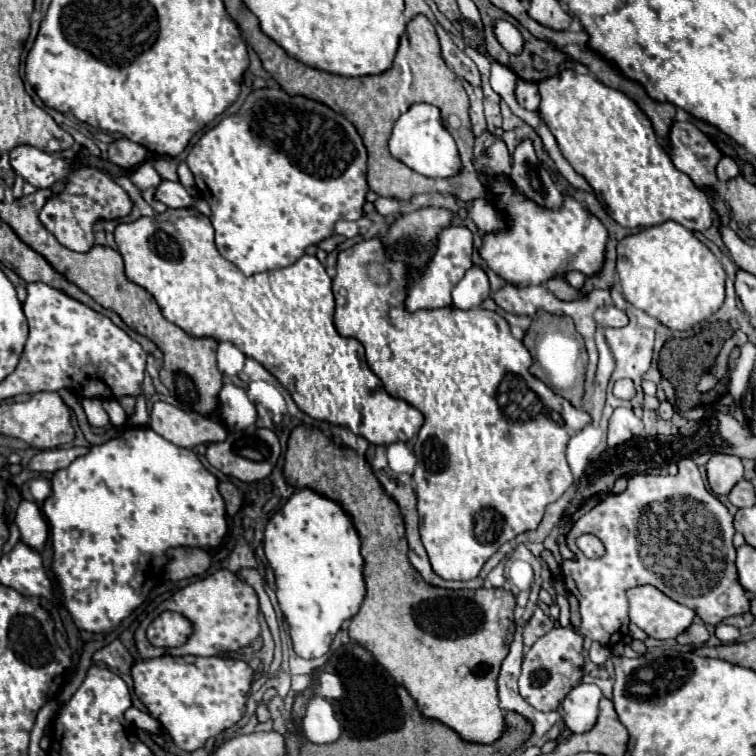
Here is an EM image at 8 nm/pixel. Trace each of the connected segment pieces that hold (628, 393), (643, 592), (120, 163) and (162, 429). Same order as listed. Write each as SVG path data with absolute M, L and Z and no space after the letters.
M618 380L614 384L614 396L622 398L622 400L630 400L634 396L634 382L632 380Z
M636 586L628 590L630 622L642 628L650 638L668 640L682 634L694 620L694 610L674 602L654 586Z
M120 138L108 146L108 160L118 168L132 170L146 162L146 148L130 142L128 138Z
M154 402L148 426L168 442L182 448L224 442L228 436L226 428L216 420L204 418L196 412L184 412L166 402Z

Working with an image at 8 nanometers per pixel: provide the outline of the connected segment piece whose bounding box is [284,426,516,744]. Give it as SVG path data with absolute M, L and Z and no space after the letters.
M298 426L292 430L288 438L286 456L284 456L284 478L292 488L308 486L308 490L316 490L316 494L324 494L324 498L332 498L334 502L340 502L340 508L346 514L350 514L352 524L356 526L360 534L362 558L366 562L364 564L366 598L358 614L348 624L350 638L358 642L360 646L364 646L374 656L374 660L384 670L388 670L388 674L394 676L412 694L424 718L434 718L450 726L466 742L476 742L476 744L496 742L504 732L504 712L498 706L496 678L500 672L500 664L504 656L508 654L508 642L512 640L512 632L514 632L514 622L512 622L512 614L516 606L514 594L502 588L478 588L474 590L474 610L472 610L470 590L438 588L438 594L434 596L434 586L426 584L408 562L408 556L406 556L408 542L404 538L404 520L398 512L396 502L390 496L386 496L386 492L382 490L368 462L362 456L358 456L350 448L334 446L318 428Z

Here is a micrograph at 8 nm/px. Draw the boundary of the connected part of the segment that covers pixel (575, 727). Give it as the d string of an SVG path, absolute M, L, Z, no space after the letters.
M580 682L578 686L574 686L562 702L562 708L564 708L562 718L566 728L576 734L592 730L598 718L600 698L602 698L602 692L596 684Z

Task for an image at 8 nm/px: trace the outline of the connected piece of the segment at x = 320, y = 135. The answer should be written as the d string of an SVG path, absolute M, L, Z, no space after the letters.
M260 88L260 90L252 90L248 94L248 98L244 100L242 108L228 116L222 118L214 128L210 128L208 132L204 132L200 136L200 140L192 146L186 164L190 168L190 172L194 174L198 192L202 194L202 198L210 204L212 210L212 226L218 234L218 252L230 260L242 274L250 276L250 274L258 274L258 272L268 272L268 270L280 270L286 268L290 264L294 264L308 246L318 246L318 242L322 242L324 238L330 238L334 234L334 224L338 220L358 220L362 218L362 206L366 202L366 194L368 192L368 184L366 180L367 170L367 150L362 144L362 138L358 136L356 128L338 112L334 112L332 108L328 108L322 102L310 100L306 96L290 96L288 92L284 92L282 88Z

